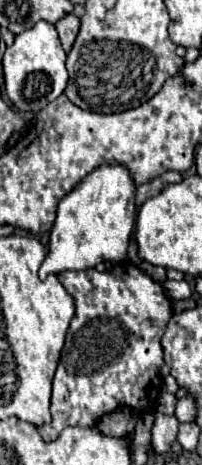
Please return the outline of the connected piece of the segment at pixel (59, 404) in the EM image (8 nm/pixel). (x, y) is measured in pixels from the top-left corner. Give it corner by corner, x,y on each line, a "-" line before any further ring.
123,262
111,272
99,272
95,268
89,268
79,272
61,272
57,274
57,278
75,300
75,316
71,320
65,348
61,352
61,362
53,378
53,420
47,426
39,426
43,440
59,438
61,430
67,426
93,426
103,414
113,412
117,406
131,406
139,414
155,412
155,400
163,384
163,378
159,374
163,366
161,336
173,314
171,302
165,296
161,284
151,280
131,262

